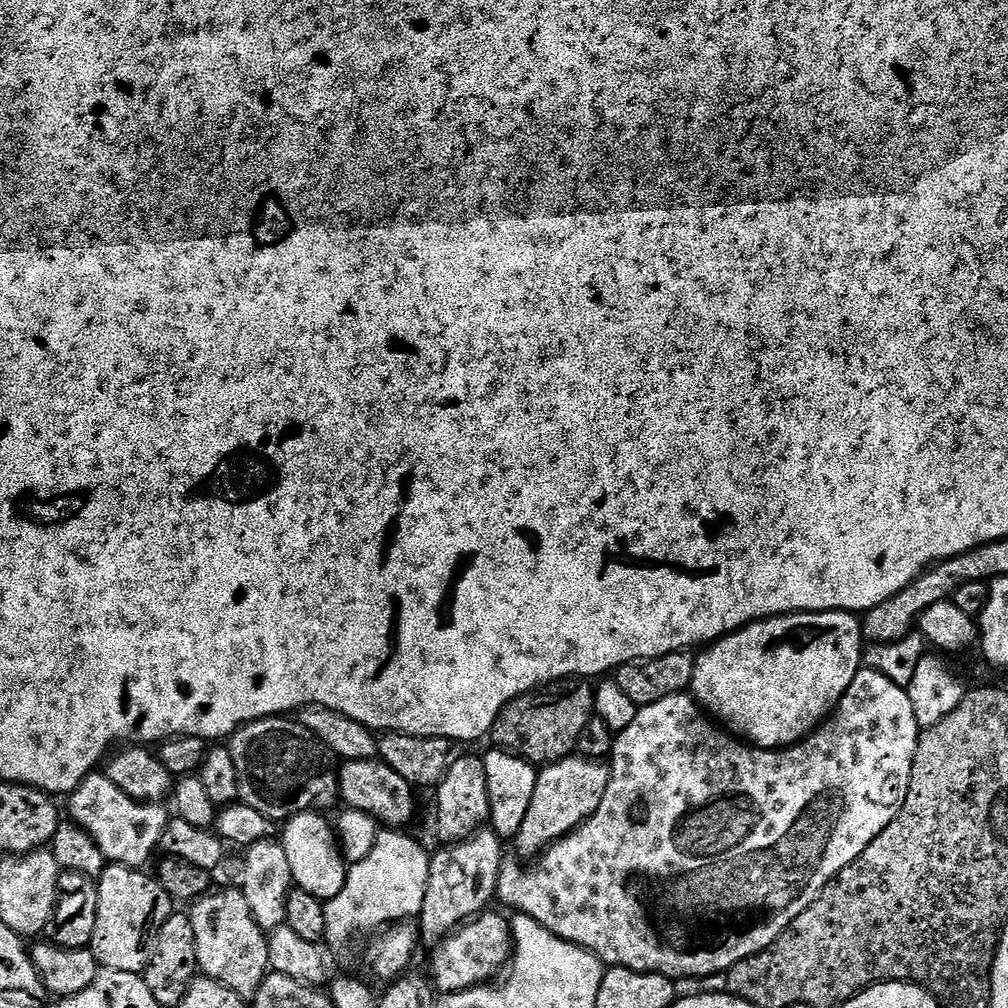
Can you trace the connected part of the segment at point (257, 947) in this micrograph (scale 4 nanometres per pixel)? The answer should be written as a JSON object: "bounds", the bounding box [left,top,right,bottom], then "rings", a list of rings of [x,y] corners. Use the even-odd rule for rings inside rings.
{"bounds":[188,887,270,1001],"rings":[[[239,887],[216,891],[209,890],[190,904],[188,917],[190,926],[194,926],[196,966],[203,975],[222,982],[222,986],[230,986],[234,994],[251,1001],[270,971],[268,937],[265,929],[258,926],[254,914],[250,914],[250,905]]]}

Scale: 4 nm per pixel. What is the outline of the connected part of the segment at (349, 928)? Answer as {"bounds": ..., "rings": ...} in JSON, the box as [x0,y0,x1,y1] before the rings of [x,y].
{"bounds":[324,830,429,948],"rings":[[[400,830],[377,831],[376,841],[366,858],[348,869],[348,877],[338,895],[324,904],[326,944],[344,948],[359,932],[375,933],[397,922],[419,917],[426,898],[429,853]]]}

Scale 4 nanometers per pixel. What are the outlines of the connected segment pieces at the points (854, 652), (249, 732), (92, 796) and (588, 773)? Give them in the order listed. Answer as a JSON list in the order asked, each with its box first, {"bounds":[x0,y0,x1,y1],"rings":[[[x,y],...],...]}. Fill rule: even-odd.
[{"bounds":[690,612,866,748],"rings":[[[793,612],[791,616],[771,616],[768,620],[756,620],[753,624],[739,628],[736,632],[723,636],[721,640],[707,645],[701,651],[704,653],[695,657],[696,665],[690,692],[701,709],[709,717],[715,718],[721,725],[726,726],[731,735],[758,748],[789,748],[792,744],[800,743],[805,736],[812,735],[828,719],[832,709],[839,704],[861,670],[860,651],[863,648],[866,648],[866,641],[862,635],[862,624],[853,613]]]},{"bounds":[230,718,340,822],"rings":[[[265,718],[251,720],[242,724],[230,737],[230,747],[234,758],[234,770],[238,774],[239,803],[254,806],[258,814],[273,822],[287,821],[288,817],[300,812],[328,810],[338,804],[340,794],[340,773],[337,757],[329,752],[306,726],[302,726],[296,718]]]},{"bounds":[67,774,170,868],"rings":[[[93,774],[83,780],[67,797],[68,812],[73,823],[76,823],[98,842],[105,861],[114,864],[125,864],[127,868],[145,867],[144,863],[160,847],[160,839],[166,830],[170,812],[163,803],[145,802],[130,798],[106,774]]]},{"bounds":[514,754,610,858],"rings":[[[573,754],[565,760],[545,764],[539,769],[534,786],[534,796],[530,798],[530,810],[514,838],[514,845],[524,858],[535,858],[561,840],[563,836],[580,827],[598,810],[606,794],[610,768],[607,763],[589,760],[586,756]],[[524,855],[524,856],[523,856]]]}]

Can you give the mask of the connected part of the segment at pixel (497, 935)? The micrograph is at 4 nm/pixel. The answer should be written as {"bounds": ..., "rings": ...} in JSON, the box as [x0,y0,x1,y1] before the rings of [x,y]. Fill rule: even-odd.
{"bounds":[430,910,514,993],"rings":[[[485,910],[479,916],[472,917],[433,947],[436,949],[432,952],[430,979],[437,993],[467,992],[470,988],[489,983],[496,978],[492,976],[505,971],[514,951],[510,920],[507,915],[499,916],[492,911]]]}

